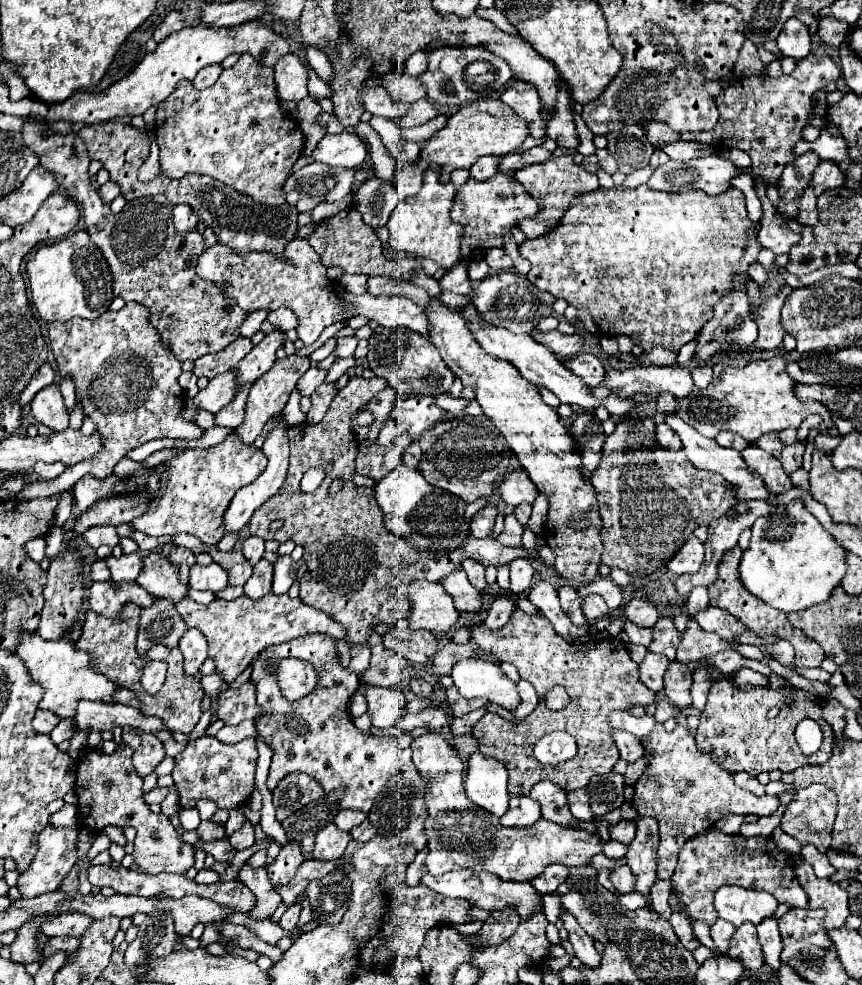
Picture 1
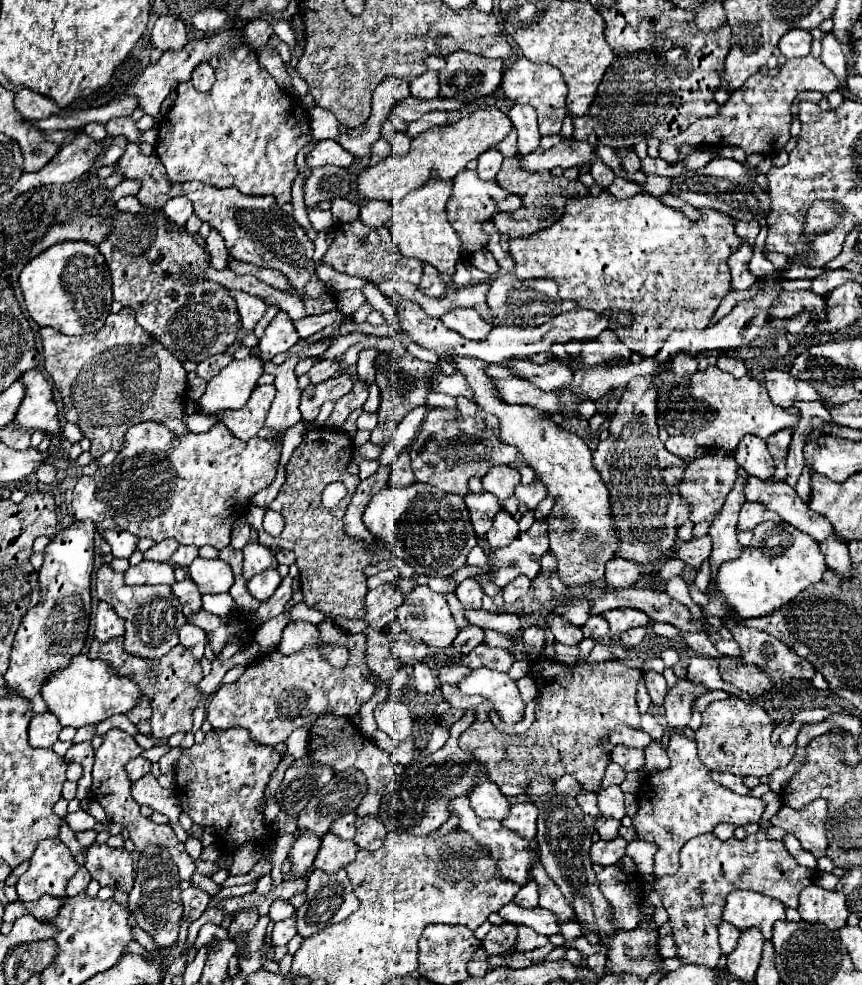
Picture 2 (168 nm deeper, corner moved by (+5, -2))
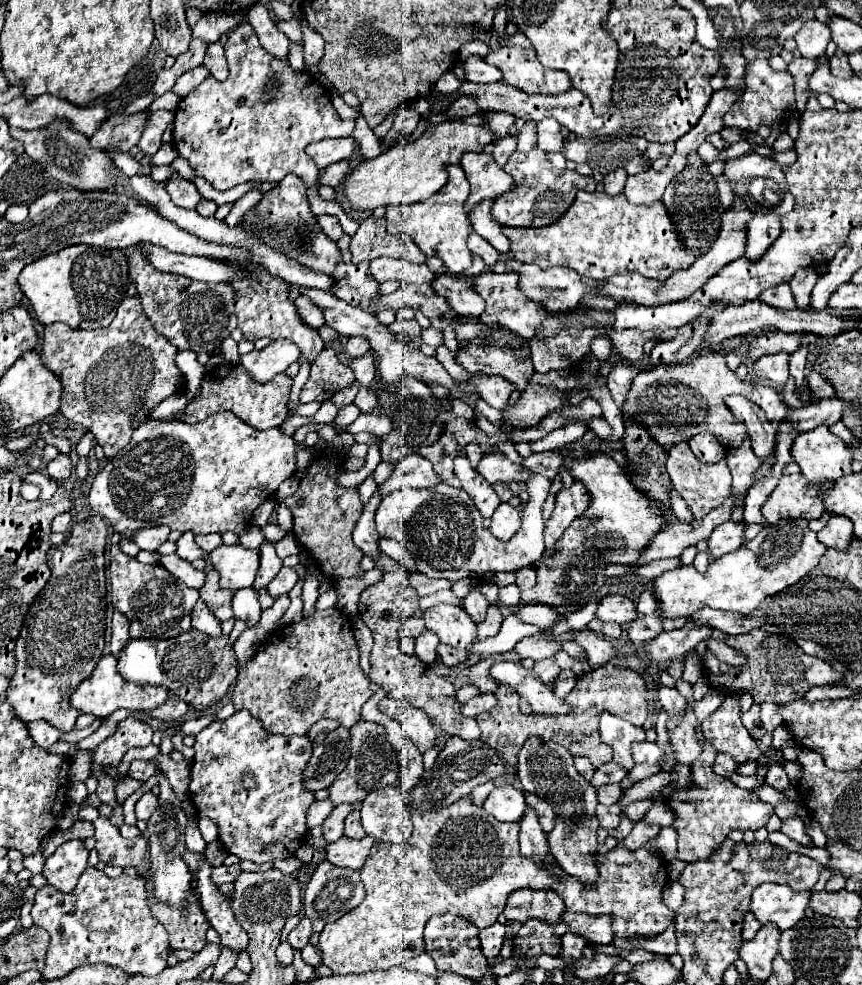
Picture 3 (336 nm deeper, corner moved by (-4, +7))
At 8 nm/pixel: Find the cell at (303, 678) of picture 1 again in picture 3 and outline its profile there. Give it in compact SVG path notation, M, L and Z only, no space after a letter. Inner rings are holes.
M331 607L271 631L255 655L241 665L233 703L235 709L251 711L269 733L307 735L311 725L325 717L341 721L347 729L353 727L361 719L363 703L377 689L359 667L351 623L337 607Z

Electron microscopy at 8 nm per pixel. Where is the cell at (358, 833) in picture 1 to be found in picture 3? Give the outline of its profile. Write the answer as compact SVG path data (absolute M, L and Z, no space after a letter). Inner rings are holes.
M397 785L371 791L361 803L361 823L367 835L385 843L407 843L413 833L405 791Z

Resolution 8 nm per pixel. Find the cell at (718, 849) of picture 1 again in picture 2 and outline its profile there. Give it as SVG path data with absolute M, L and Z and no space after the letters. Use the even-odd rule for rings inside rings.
M762 814L762 820L758 822L758 832L746 836L744 840L730 838L720 840L712 832L694 836L688 840L680 850L680 870L674 876L656 878L654 890L662 898L662 904L670 916L670 926L674 940L678 944L678 956L686 960L686 964L704 964L708 968L716 968L720 958L720 946L718 946L718 924L722 922L722 904L726 894L732 890L751 890L766 894L770 898L780 900L788 908L798 908L798 894L800 890L812 882L812 872L808 868L802 868L786 850L782 840L770 840L766 836L766 830L770 828L770 816Z

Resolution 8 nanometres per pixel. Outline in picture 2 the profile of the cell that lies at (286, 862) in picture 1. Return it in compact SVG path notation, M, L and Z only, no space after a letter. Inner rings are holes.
M310 832L300 834L296 838L296 842L292 844L290 852L288 852L288 860L292 862L290 876L294 876L294 878L306 876L312 868L312 862L316 858L318 848L320 848L320 838L318 836L310 836Z

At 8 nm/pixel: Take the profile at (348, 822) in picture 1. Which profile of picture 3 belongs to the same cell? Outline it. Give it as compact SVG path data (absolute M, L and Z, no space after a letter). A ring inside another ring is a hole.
M355 809L355 811L347 817L347 823L345 823L345 837L351 837L351 839L363 839L363 837L365 837L365 831L363 831L363 827L361 827L359 809Z

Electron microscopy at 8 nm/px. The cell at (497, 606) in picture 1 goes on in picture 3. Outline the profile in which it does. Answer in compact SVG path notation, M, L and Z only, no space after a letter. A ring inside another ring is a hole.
M439 643L436 651L439 659L441 659L447 667L459 665L461 661L465 661L465 659L467 659L467 649L453 649L453 647L445 645L444 643Z

